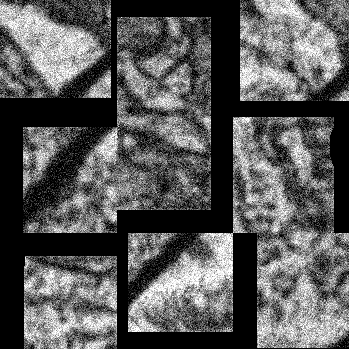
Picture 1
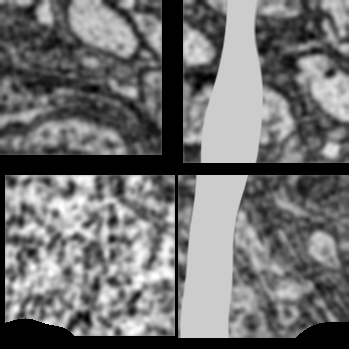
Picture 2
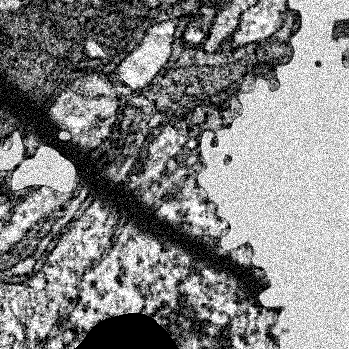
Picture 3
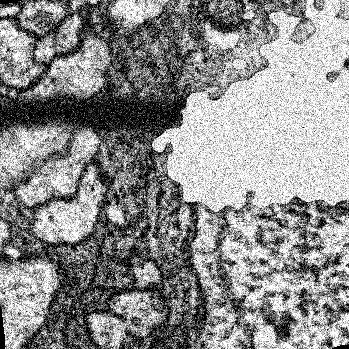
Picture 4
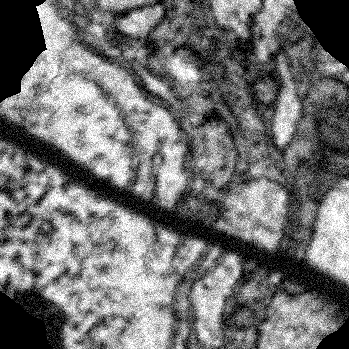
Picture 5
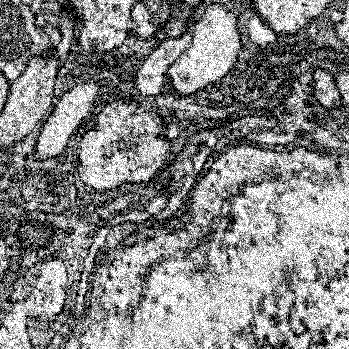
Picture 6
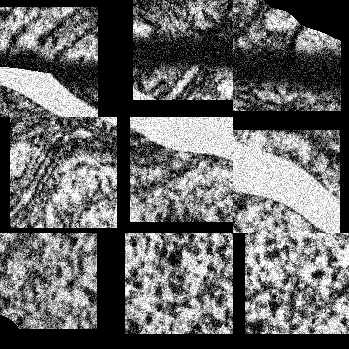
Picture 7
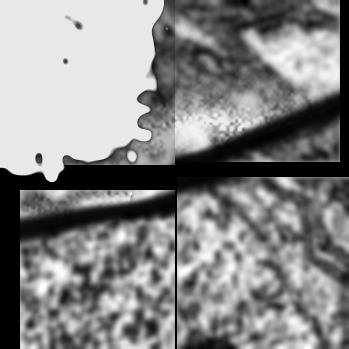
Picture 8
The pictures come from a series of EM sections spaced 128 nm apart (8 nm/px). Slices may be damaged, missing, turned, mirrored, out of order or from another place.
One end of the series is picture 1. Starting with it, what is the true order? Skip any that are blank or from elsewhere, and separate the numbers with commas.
1, 8, 5, 3, 4, 7, 6, 2

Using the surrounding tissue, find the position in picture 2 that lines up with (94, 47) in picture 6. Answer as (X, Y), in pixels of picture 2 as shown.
(269, 0)

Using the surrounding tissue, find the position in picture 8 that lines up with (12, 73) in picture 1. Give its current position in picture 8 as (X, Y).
(224, 64)

